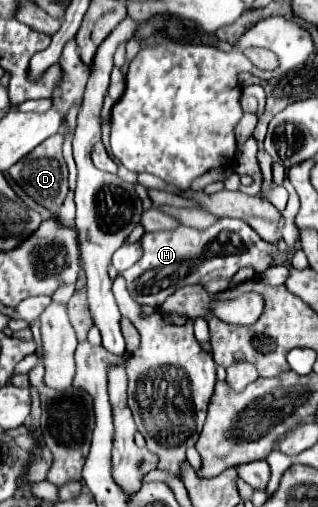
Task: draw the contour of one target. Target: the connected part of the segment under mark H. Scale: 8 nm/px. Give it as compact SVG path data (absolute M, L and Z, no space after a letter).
M220 219L208 229L192 229L180 225L174 231L154 231L142 237L142 259L122 273L132 299L140 305L160 307L176 289L212 279L232 279L242 267L252 267L256 273L276 265L282 251L274 243L266 243L242 219Z

